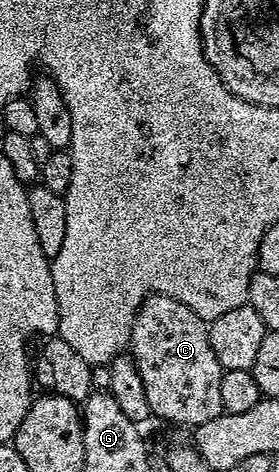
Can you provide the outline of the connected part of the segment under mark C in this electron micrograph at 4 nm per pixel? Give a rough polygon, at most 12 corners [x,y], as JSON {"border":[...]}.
{"border":[[149,296],[129,354],[156,417],[223,415],[225,369],[208,325]]}

